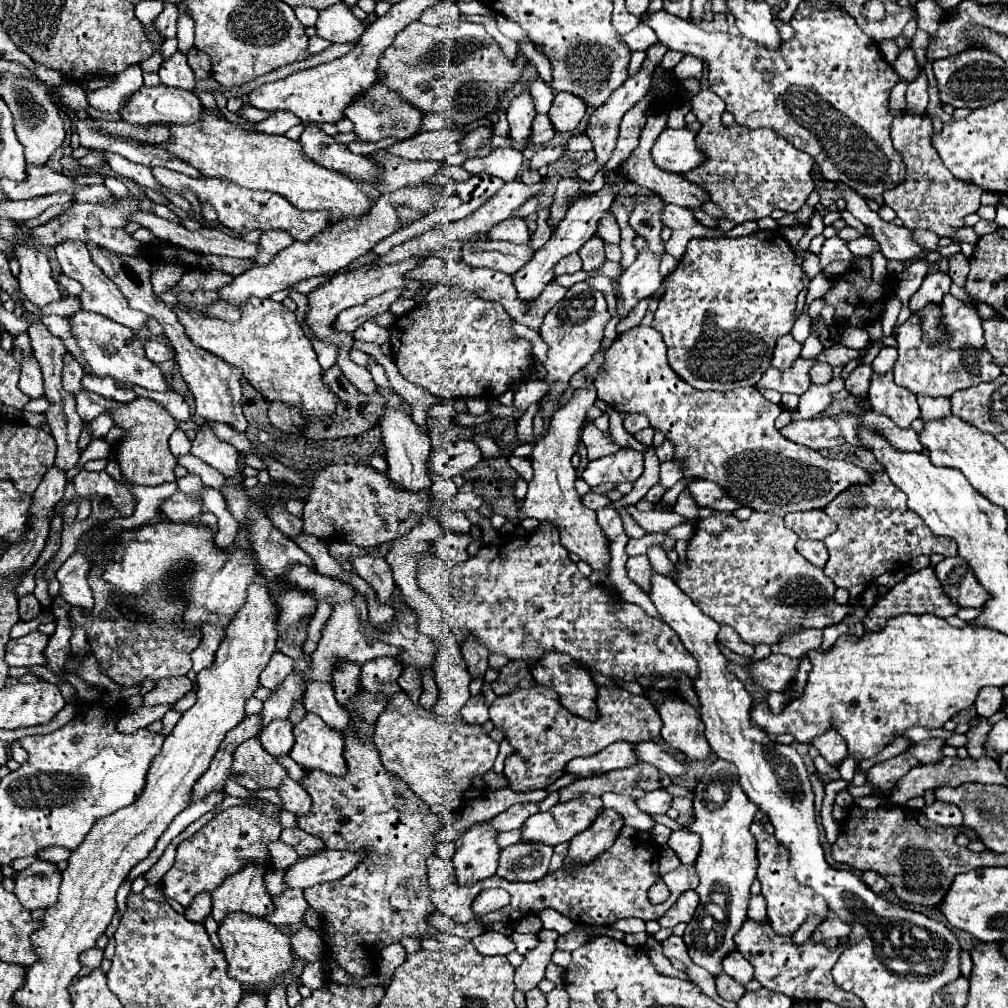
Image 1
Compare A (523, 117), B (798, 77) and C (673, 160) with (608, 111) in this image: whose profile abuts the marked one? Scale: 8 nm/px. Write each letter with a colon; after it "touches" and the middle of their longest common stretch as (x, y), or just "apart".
A: apart
B: touches (664, 44)
C: apart

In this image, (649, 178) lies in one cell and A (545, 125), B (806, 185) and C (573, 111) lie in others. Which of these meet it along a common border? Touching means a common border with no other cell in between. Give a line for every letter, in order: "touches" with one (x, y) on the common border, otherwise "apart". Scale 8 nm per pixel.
A: apart
B: touches (697, 185)
C: apart

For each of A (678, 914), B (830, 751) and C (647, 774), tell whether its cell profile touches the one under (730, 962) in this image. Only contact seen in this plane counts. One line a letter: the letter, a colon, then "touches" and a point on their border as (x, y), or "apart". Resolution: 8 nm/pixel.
A: apart
B: apart
C: apart

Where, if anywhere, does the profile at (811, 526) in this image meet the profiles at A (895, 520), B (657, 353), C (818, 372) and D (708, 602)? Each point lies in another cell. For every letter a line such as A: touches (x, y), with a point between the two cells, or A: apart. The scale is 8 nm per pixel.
A: touches (832, 520)
B: touches (803, 510)
C: apart
D: touches (791, 528)

